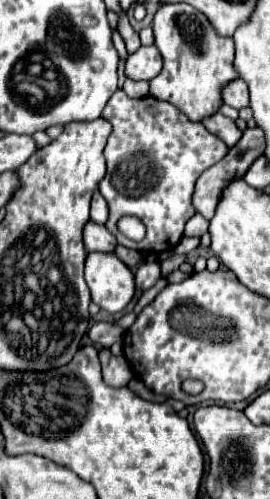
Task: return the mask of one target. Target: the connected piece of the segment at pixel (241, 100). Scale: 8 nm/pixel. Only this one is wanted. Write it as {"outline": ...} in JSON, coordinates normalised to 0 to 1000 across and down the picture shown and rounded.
{"outline":[[[867,158],[822,174],[822,198],[837,210],[896,218],[919,210],[919,170],[896,158]]]}

